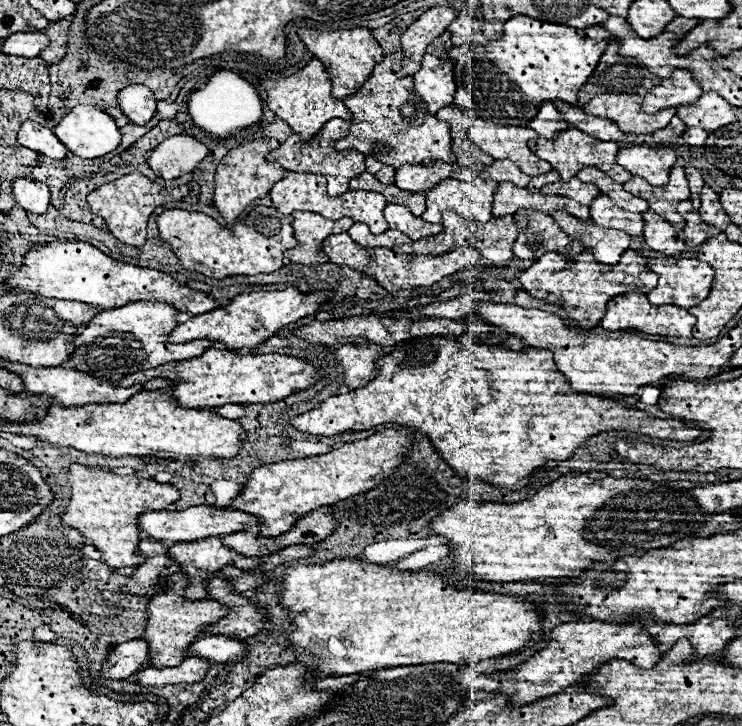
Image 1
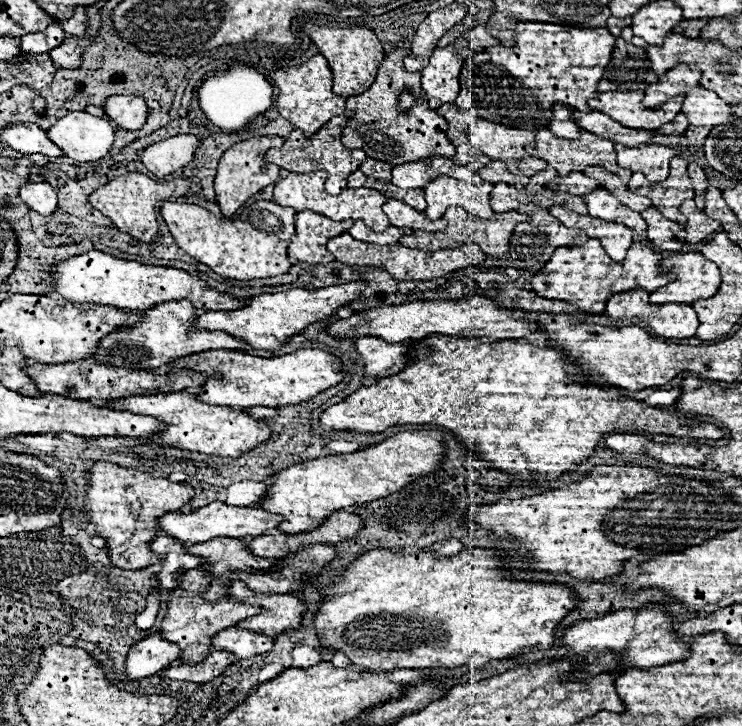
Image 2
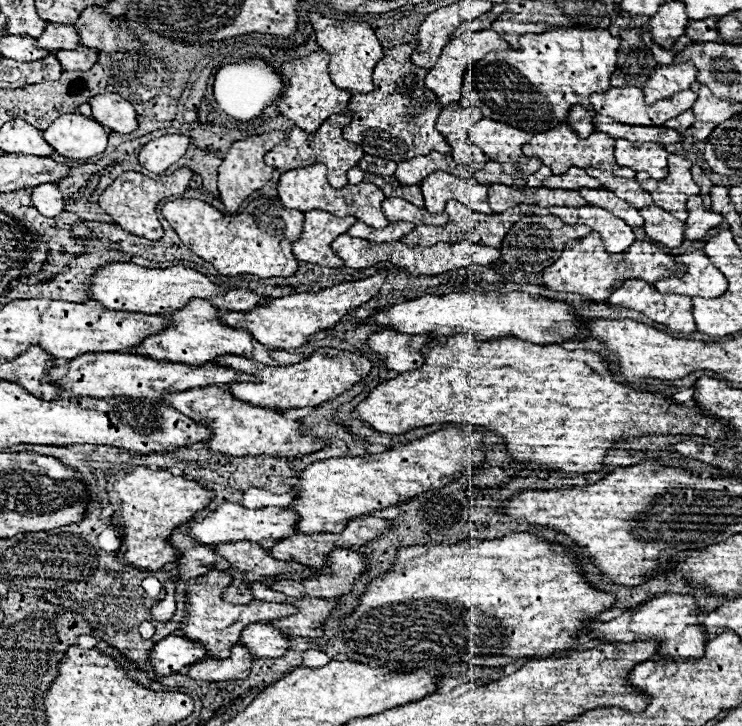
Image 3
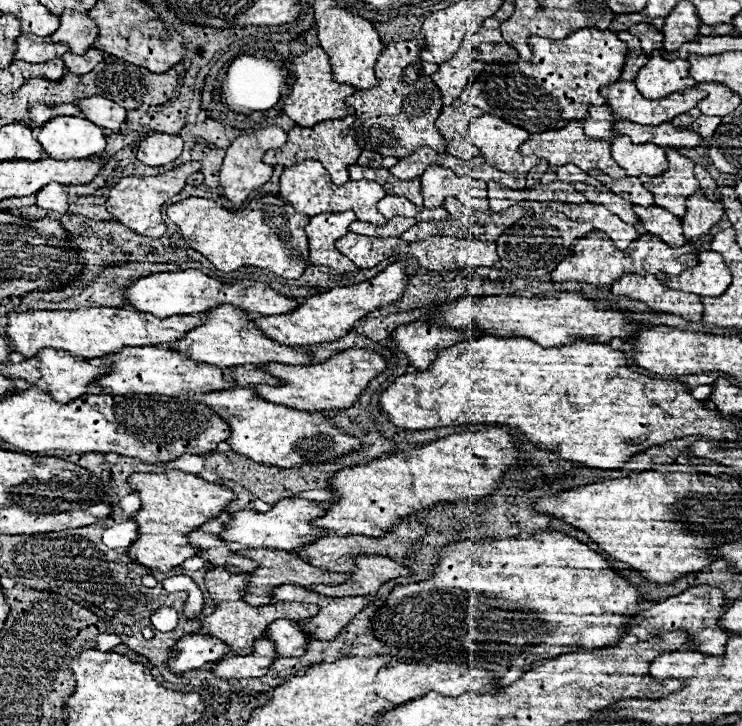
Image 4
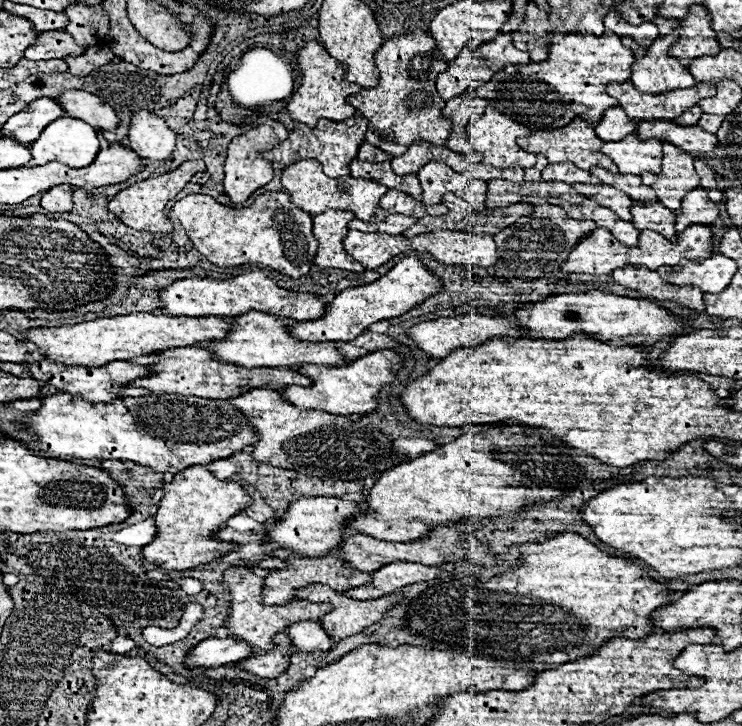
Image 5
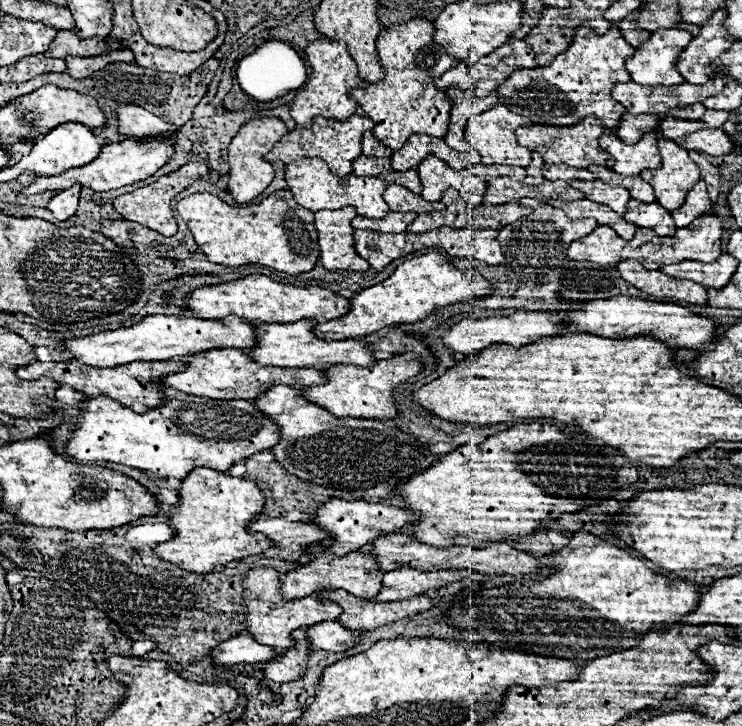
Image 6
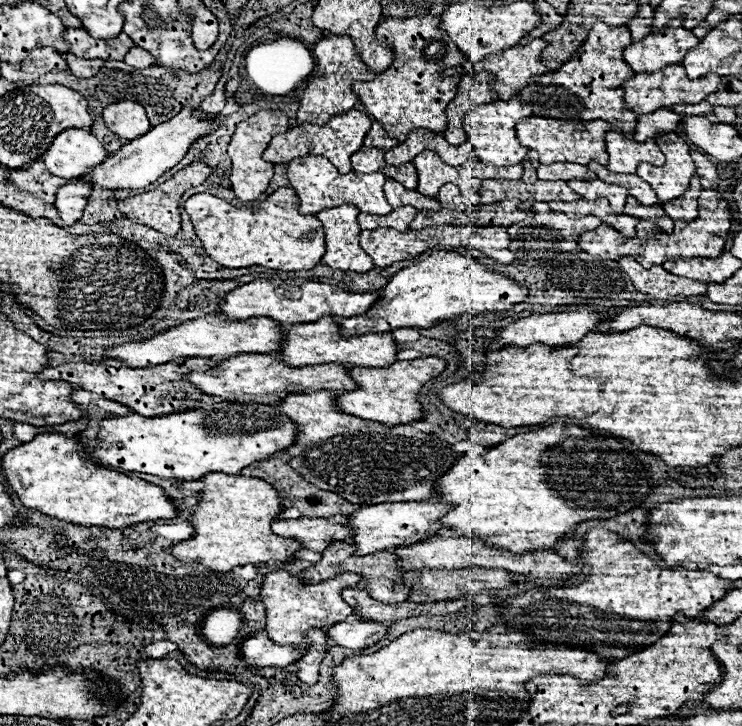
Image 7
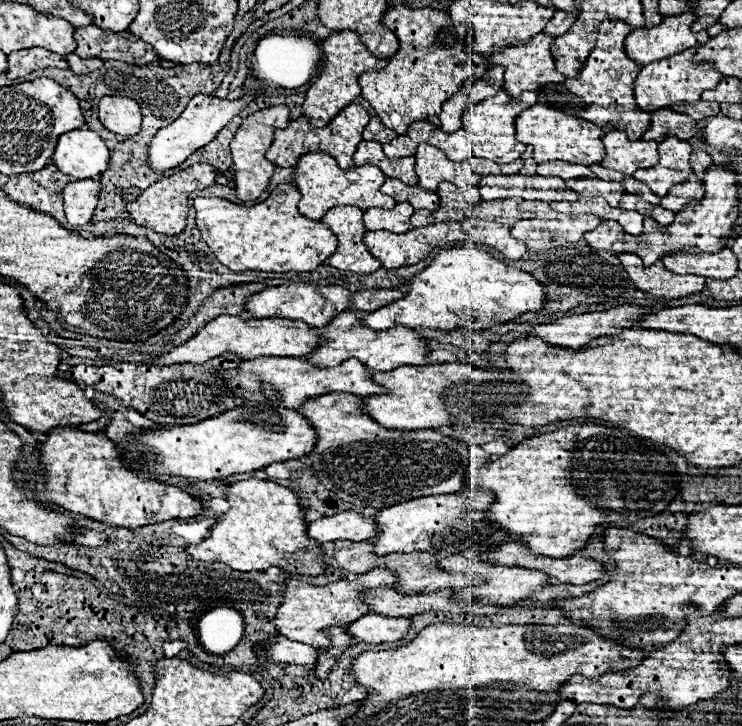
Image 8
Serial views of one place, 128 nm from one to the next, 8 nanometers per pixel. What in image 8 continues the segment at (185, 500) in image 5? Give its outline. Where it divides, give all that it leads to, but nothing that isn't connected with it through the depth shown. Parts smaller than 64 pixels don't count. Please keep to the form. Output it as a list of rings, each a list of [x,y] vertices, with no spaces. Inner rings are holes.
[[[248,478],[228,484],[226,500],[230,502],[230,508],[216,518],[216,524],[210,528],[210,536],[200,544],[186,546],[186,552],[194,560],[210,564],[222,562],[240,572],[278,566],[288,574],[318,576],[326,570],[320,542],[306,536],[304,508],[300,506],[300,500],[292,490],[276,482]]]

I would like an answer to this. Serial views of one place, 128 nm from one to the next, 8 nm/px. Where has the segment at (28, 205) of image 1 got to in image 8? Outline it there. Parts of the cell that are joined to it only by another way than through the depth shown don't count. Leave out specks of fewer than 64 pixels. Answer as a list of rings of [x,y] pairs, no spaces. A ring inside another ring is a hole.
[[[74,180],[64,186],[64,190],[62,190],[64,212],[66,212],[68,222],[74,228],[90,222],[92,212],[98,204],[100,190],[102,190],[102,186],[94,180]]]

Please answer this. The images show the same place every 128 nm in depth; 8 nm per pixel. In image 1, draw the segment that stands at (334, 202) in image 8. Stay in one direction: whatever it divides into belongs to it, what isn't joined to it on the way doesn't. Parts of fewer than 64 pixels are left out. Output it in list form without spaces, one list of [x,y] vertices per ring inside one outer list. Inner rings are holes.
[[[290,172],[284,180],[276,182],[274,188],[270,190],[270,198],[272,204],[282,212],[282,214],[292,214],[296,210],[304,210],[304,212],[316,212],[322,214],[330,220],[340,220],[344,216],[352,218],[354,222],[362,222],[370,228],[370,232],[386,232],[388,230],[388,222],[384,220],[382,212],[386,206],[384,196],[380,196],[378,192],[364,192],[364,190],[348,190],[342,196],[328,196],[326,192],[326,180],[320,174],[300,174],[300,172]]]

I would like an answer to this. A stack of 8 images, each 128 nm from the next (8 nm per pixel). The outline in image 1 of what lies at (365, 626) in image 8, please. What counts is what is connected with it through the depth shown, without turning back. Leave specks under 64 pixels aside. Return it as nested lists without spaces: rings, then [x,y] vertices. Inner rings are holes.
[[[202,636],[188,648],[188,656],[198,656],[208,662],[228,662],[240,660],[248,654],[244,642],[232,640],[228,636]]]

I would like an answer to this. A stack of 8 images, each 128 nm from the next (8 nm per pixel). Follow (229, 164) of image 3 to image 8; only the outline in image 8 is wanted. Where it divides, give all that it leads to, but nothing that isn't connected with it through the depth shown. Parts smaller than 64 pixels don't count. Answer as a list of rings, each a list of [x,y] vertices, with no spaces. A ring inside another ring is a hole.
[[[272,106],[272,108],[264,108],[258,110],[254,114],[250,114],[248,118],[244,118],[242,126],[238,128],[238,132],[234,134],[234,138],[230,140],[230,152],[232,152],[232,160],[234,160],[234,180],[236,180],[236,194],[240,200],[256,200],[270,184],[272,172],[274,172],[274,164],[270,160],[266,160],[266,150],[272,144],[272,134],[278,128],[286,128],[288,126],[288,108],[286,106]]]

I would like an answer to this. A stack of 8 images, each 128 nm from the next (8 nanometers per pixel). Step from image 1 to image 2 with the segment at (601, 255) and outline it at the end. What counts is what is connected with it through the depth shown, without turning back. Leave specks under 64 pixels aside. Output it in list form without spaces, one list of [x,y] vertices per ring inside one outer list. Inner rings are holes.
[[[560,206],[550,208],[550,214],[552,214],[554,218],[558,218],[558,220],[568,228],[576,228],[576,223],[580,217],[582,217],[577,212],[572,212],[572,210],[568,210],[568,208],[560,208]],[[592,218],[590,224],[582,230],[586,231],[590,238],[598,238],[602,248],[614,262],[622,262],[628,248],[632,246],[632,230],[624,228],[624,224],[612,224]]]

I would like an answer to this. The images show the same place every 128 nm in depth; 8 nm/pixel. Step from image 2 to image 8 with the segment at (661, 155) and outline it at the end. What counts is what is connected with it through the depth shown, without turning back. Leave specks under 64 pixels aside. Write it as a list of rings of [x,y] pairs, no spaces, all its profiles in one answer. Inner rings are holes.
[[[620,130],[604,134],[602,142],[606,148],[606,158],[600,164],[604,168],[632,176],[640,168],[650,168],[658,164],[658,152],[656,152],[658,142],[644,142],[644,140],[630,142],[628,136]]]

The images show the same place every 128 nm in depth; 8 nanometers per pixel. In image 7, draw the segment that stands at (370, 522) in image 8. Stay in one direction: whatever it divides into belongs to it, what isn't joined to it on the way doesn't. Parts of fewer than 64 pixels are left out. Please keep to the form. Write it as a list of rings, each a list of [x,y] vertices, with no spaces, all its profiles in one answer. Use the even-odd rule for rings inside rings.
[[[280,518],[272,524],[272,532],[282,538],[298,540],[302,548],[312,552],[324,552],[324,548],[332,542],[352,538],[352,530],[346,524],[330,522],[326,518]]]

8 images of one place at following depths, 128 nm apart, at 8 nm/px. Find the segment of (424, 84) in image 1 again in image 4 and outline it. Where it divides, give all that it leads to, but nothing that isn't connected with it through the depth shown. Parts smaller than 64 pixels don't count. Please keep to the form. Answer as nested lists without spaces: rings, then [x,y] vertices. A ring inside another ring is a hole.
[[[480,28],[474,34],[468,34],[460,46],[460,50],[454,54],[454,58],[450,58],[448,62],[440,64],[438,72],[432,74],[432,82],[436,82],[438,90],[442,92],[442,102],[444,104],[452,104],[456,98],[460,98],[460,94],[464,92],[470,76],[474,72],[480,72],[480,68],[484,70],[484,62],[492,62],[492,60],[502,60],[504,56],[512,56],[514,58],[514,50],[510,44],[506,44],[502,40],[500,30],[486,30]]]

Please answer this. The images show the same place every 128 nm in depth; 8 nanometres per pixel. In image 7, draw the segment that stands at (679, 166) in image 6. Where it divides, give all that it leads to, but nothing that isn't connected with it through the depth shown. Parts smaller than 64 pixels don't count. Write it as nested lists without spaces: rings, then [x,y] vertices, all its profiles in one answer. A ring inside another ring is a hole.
[[[676,132],[662,134],[660,138],[656,138],[656,142],[666,156],[666,164],[660,168],[640,166],[636,174],[654,188],[658,200],[664,204],[684,196],[690,178],[696,174],[696,166],[694,160],[690,158],[688,144]]]

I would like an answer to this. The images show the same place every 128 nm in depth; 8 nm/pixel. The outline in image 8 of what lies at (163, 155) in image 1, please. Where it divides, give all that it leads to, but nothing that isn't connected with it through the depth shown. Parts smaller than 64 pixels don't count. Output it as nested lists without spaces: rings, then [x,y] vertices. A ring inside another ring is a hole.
[[[104,96],[98,104],[100,122],[114,134],[134,136],[142,126],[142,112],[136,100],[122,96]]]

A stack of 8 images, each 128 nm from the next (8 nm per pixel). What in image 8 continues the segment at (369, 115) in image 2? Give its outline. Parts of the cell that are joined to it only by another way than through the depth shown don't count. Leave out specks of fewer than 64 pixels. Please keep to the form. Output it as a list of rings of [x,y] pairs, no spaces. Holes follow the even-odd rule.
[[[398,4],[386,10],[382,24],[396,34],[400,48],[380,72],[360,74],[358,84],[362,98],[376,110],[384,126],[398,134],[406,134],[408,126],[416,120],[438,116],[442,104],[452,98],[470,76],[480,78],[488,68],[484,56],[468,48],[468,30],[452,24],[450,16],[442,10],[410,10]]]

